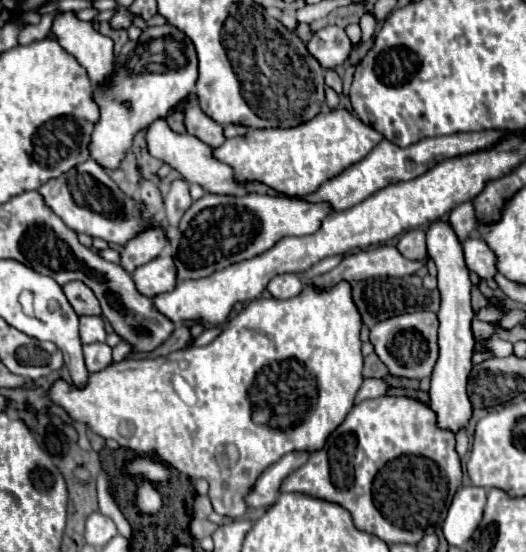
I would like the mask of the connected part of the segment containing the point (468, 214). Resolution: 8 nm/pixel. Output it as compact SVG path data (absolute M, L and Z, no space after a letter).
M466 201L462 205L458 205L450 217L448 217L450 225L454 227L456 235L464 241L476 227L476 211L474 211L474 203L472 201Z

